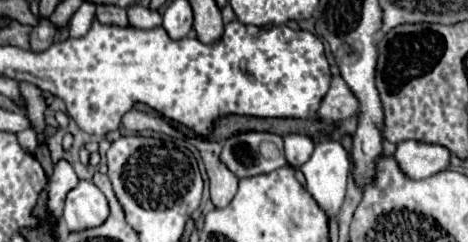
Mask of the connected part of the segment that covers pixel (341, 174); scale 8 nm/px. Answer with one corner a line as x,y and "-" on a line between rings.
335,140
315,144
315,152
301,166
307,180
307,192
315,198
319,208
333,220
345,200
345,186
349,174
349,156

